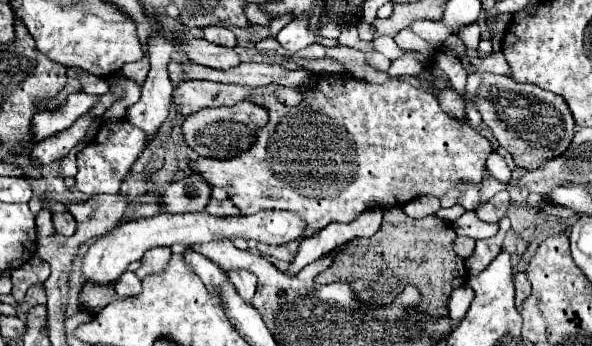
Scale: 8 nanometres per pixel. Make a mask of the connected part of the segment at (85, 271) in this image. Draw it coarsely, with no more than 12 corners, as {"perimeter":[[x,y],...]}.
{"perimeter":[[158,214],[122,222],[84,254],[84,282],[114,284],[154,246],[216,238],[276,246],[298,214]]}

